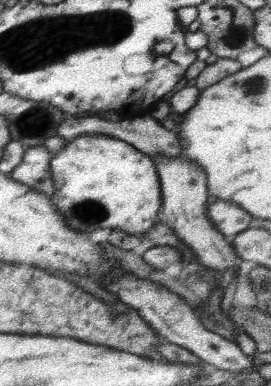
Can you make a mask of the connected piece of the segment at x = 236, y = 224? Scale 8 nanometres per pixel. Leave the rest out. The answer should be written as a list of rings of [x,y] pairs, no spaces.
[[[219,200],[208,206],[207,216],[215,228],[228,239],[243,232],[245,228],[249,228],[249,224],[253,220],[251,214],[245,212],[241,206],[233,204],[233,202],[225,202],[225,200]]]

